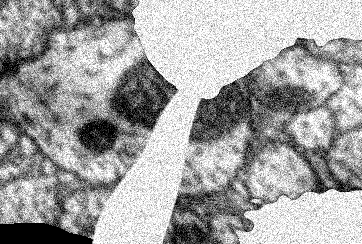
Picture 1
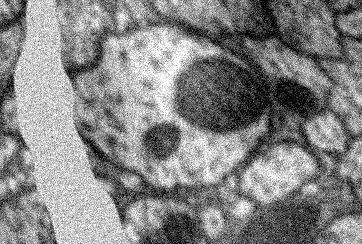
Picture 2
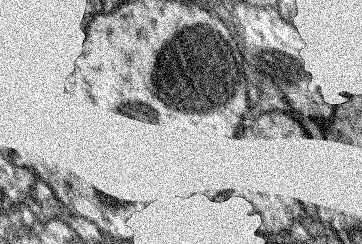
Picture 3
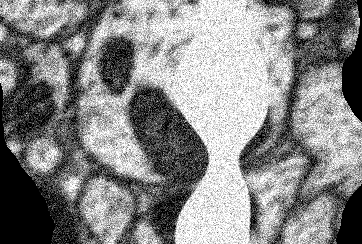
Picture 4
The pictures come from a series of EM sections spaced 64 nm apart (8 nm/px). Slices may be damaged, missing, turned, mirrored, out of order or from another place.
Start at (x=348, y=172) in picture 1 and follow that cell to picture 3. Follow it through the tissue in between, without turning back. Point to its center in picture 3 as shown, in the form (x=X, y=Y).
(x=353, y=132)

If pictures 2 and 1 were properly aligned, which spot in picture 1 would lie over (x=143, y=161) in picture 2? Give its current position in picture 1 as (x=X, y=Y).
(x=78, y=160)

